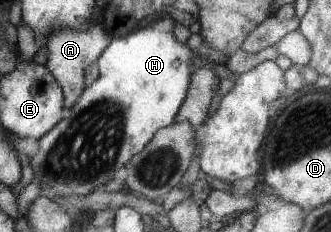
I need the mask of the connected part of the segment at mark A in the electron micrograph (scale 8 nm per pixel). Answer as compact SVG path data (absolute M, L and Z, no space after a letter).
M99 21L92 24L85 31L70 30L63 28L49 34L46 39L46 47L49 54L46 59L46 66L51 71L51 75L55 81L61 86L64 93L64 108L72 108L76 104L79 97L83 94L86 88L85 77L86 68L92 64L104 52L104 49L110 44L112 37L110 37Z

